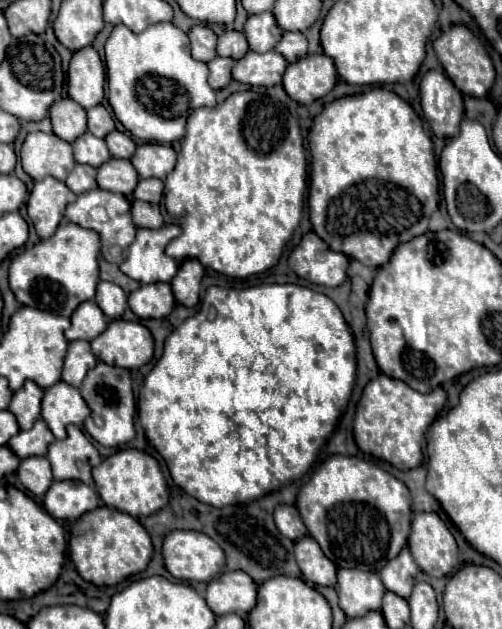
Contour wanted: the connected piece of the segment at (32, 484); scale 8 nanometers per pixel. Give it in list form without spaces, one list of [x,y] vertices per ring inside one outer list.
[[[30,456],[30,458],[22,460],[16,474],[18,474],[18,480],[22,482],[22,486],[28,492],[32,492],[34,496],[46,494],[46,490],[52,484],[50,462],[42,456]]]

